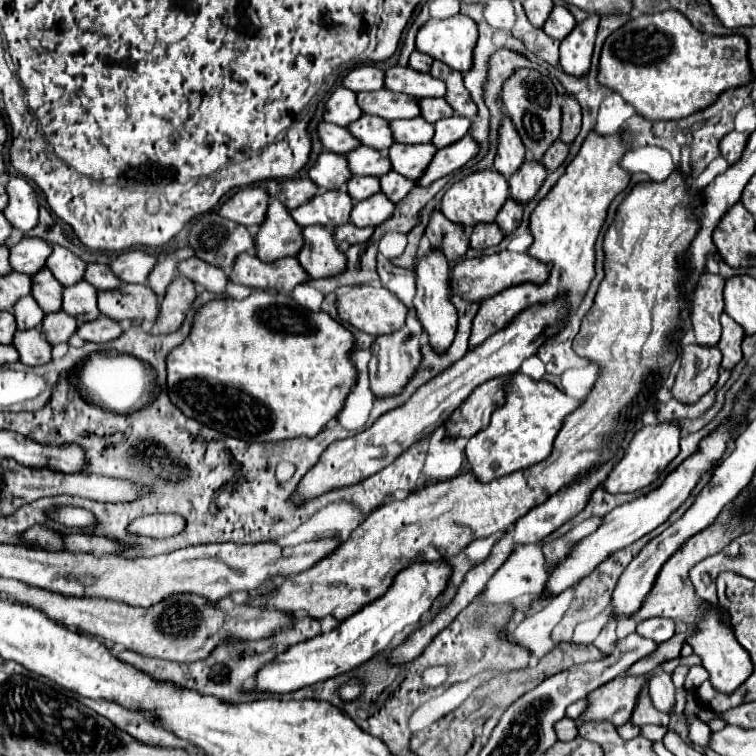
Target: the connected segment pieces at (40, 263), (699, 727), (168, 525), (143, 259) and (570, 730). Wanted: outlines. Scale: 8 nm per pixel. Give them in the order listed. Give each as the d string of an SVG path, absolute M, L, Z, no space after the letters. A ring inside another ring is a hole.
M21 239L11 249L11 265L15 271L35 275L45 267L45 259L51 255L51 245L43 239Z
M691 719L687 737L689 737L693 747L703 747L703 743L709 741L709 735L711 735L711 731L709 731L709 727L701 719Z
M147 515L139 517L131 523L129 531L143 537L171 537L181 533L185 527L185 519L181 515Z
M133 249L133 251L121 253L109 267L117 277L125 279L125 283L145 283L155 263L157 259L153 255L141 249Z
M563 717L557 725L555 725L555 731L557 731L557 737L559 741L571 741L577 737L577 725L573 719L569 717Z

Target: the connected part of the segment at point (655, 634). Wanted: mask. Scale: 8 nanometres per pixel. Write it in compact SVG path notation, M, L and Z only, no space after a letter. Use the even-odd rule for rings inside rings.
M645 619L637 625L637 633L641 637L653 639L655 643L663 643L675 635L675 625L671 619Z

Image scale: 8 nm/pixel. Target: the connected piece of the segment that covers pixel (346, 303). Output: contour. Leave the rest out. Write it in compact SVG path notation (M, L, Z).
M359 285L351 293L339 295L337 309L339 309L339 315L343 321L347 321L353 327L357 327L359 331L365 331L371 335L389 335L389 333L401 329L405 325L407 315L411 313L411 309L405 303L401 303L397 299L397 295L393 295L389 289L371 287L371 285Z

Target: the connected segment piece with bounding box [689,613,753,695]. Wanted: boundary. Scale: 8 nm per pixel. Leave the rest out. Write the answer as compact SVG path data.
M707 615L703 623L697 625L697 633L689 639L689 645L693 647L693 651L701 657L703 667L709 671L709 681L713 685L715 691L719 693L733 693L739 685L743 685L749 675L753 673L753 663L749 659L749 655L745 653L745 649L737 643L733 631L729 627L725 627L717 615Z

